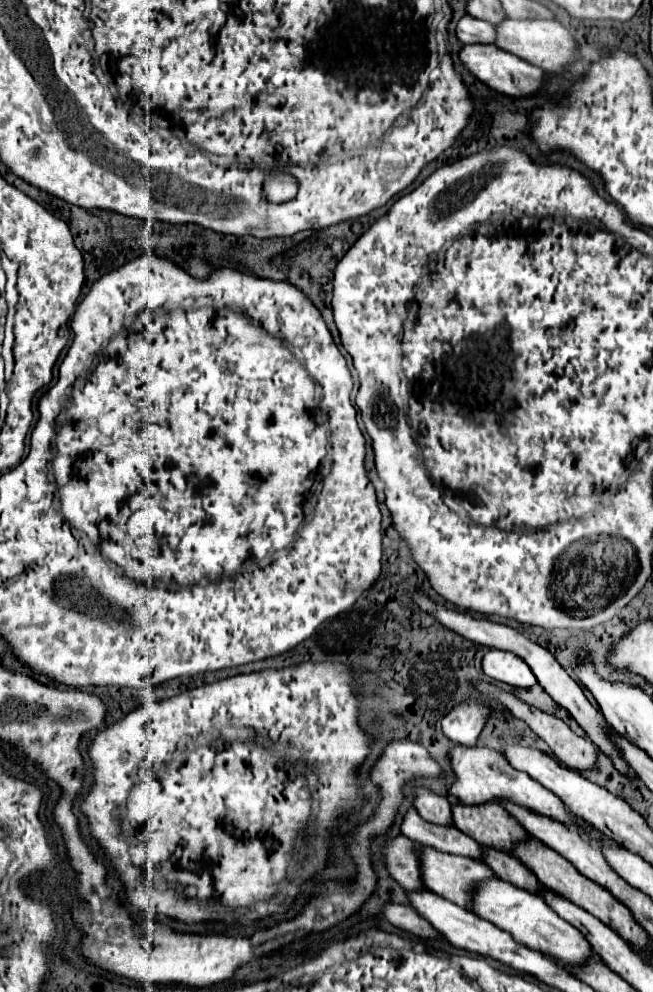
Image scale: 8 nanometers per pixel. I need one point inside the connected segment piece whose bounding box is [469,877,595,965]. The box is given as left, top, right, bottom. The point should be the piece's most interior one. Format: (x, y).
(524, 915)

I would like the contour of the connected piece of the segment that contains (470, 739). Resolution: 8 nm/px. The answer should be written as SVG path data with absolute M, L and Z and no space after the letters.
M479 701L461 703L455 709L451 709L443 719L443 735L459 745L473 747L479 739L479 733L489 717L489 707L485 707Z

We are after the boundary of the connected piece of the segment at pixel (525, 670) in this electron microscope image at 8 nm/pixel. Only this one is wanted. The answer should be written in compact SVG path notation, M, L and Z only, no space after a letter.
M489 649L485 653L483 671L487 677L513 687L531 687L537 683L533 671L521 657L501 649Z

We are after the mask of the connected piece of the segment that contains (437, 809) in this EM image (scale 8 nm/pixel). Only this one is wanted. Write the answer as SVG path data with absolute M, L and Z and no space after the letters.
M415 787L415 809L425 821L437 825L451 825L451 805L447 797L441 797L425 787Z

